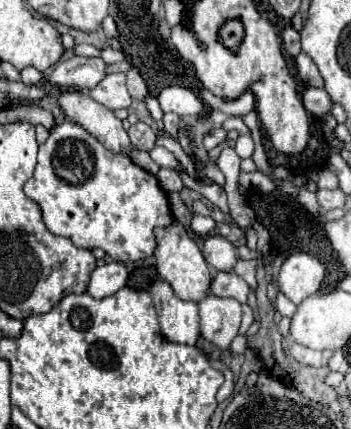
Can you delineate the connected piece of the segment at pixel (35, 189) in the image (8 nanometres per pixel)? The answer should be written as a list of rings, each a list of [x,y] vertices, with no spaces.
[[[71,120],[55,126],[47,142],[39,146],[37,168],[33,178],[25,184],[25,194],[41,206],[43,220],[53,234],[69,238],[79,248],[101,248],[117,262],[137,262],[153,256],[157,248],[155,228],[167,228],[173,222],[169,196],[159,186],[159,180],[133,164],[129,156],[107,150],[97,138]]]

